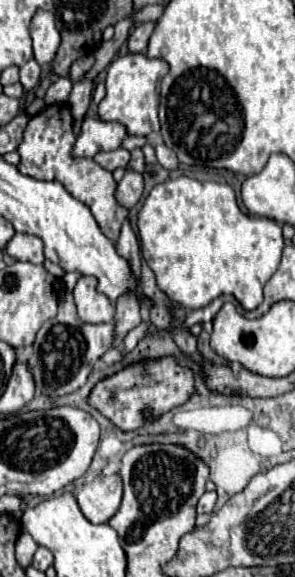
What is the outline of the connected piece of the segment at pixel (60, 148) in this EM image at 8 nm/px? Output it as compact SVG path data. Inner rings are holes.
M67 104L47 106L41 114L37 114L37 124L29 124L25 130L23 142L17 150L21 156L19 170L25 176L31 176L37 180L61 182L73 198L81 200L91 210L101 232L115 242L119 236L121 224L127 218L127 208L119 206L115 200L117 182L113 180L113 174L105 172L99 164L93 162L93 158L73 158L71 156L73 140L75 140L75 134L73 134L73 118L71 118L69 106Z

